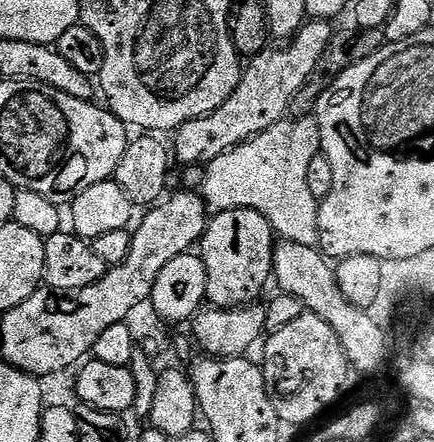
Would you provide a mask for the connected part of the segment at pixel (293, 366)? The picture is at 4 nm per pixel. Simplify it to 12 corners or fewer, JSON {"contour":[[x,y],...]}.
{"contour":[[304,310],[262,347],[284,424],[338,401],[349,364],[333,325]]}

